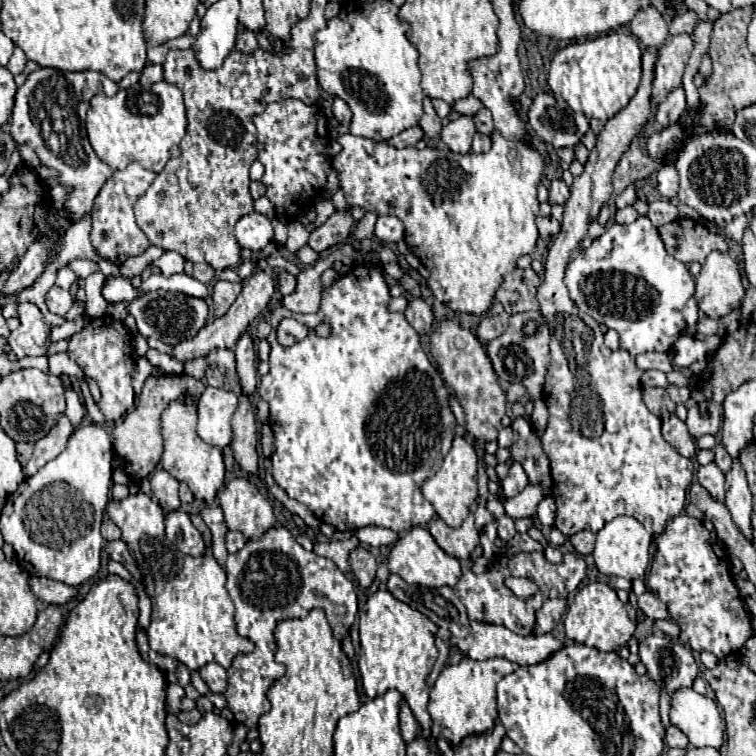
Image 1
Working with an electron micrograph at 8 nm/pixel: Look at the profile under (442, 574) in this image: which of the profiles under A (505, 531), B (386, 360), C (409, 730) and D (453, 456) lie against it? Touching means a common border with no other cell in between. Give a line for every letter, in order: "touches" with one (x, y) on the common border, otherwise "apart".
A: apart
B: touches (412, 528)
C: apart
D: apart

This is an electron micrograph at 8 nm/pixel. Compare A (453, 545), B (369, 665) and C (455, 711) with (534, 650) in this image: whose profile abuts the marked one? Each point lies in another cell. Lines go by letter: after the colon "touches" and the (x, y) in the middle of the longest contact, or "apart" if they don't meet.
A: apart
B: touches (410, 606)
C: touches (493, 657)

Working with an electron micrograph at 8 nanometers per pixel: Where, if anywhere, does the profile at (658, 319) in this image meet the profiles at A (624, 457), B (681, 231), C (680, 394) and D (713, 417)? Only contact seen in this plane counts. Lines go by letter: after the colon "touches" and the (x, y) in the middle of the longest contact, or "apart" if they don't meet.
A: touches (569, 292)
B: touches (668, 252)
C: apart
D: apart

